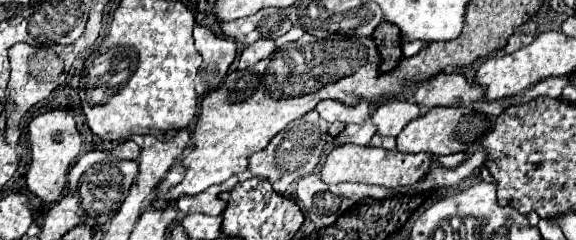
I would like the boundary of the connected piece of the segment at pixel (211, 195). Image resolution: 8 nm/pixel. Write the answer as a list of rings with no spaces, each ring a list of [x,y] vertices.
[[[237,176],[229,178],[227,182],[219,184],[219,186],[211,186],[209,190],[203,190],[201,194],[195,194],[193,198],[179,198],[177,200],[177,210],[181,214],[193,214],[193,212],[201,212],[201,214],[209,214],[209,216],[217,216],[225,210],[227,202],[219,198],[221,192],[229,192],[235,184],[239,182]]]

